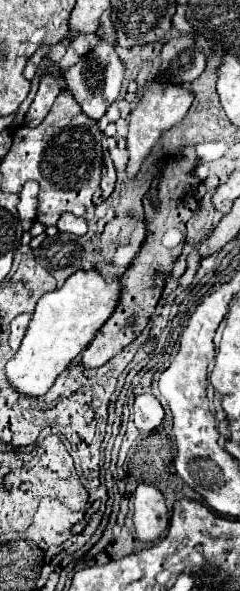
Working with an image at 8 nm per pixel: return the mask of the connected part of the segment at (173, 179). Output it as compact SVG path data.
M194 148L182 150L182 158L169 159L166 168L160 172L160 176L154 178L150 192L144 196L144 210L146 210L146 238L142 242L140 252L136 254L132 266L122 274L120 278L120 300L116 304L114 314L106 320L106 324L98 330L96 338L90 342L90 346L82 352L80 366L82 368L98 368L104 366L110 358L114 358L124 346L134 342L142 330L146 328L150 316L154 314L154 308L162 296L164 284L168 274L172 274L176 258L182 254L184 238L186 238L186 222L192 218L194 212L198 212L200 202L196 200L196 192L202 184L200 178L196 178L194 168L198 166L198 154Z

